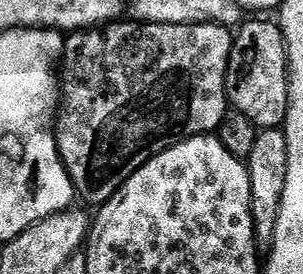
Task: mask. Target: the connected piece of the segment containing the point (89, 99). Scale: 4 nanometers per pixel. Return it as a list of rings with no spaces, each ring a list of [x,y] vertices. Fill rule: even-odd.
[[[117,21],[109,23],[102,27],[93,27],[86,31],[73,31],[65,38],[64,50],[62,52],[62,102],[58,107],[58,114],[54,120],[54,134],[56,136],[56,148],[60,150],[60,160],[64,162],[64,168],[68,171],[68,176],[75,187],[77,196],[88,203],[96,203],[95,205],[103,205],[108,198],[121,187],[127,179],[134,177],[134,173],[138,169],[142,169],[142,165],[146,165],[146,161],[150,161],[154,157],[158,157],[158,153],[162,153],[167,147],[172,147],[175,143],[181,143],[184,139],[192,139],[195,135],[212,135],[219,132],[220,123],[224,120],[224,116],[229,114],[230,104],[228,101],[228,65],[233,58],[232,40],[233,32],[227,26],[219,23],[186,23],[186,24],[152,24],[152,23],[135,23],[133,21]]]

